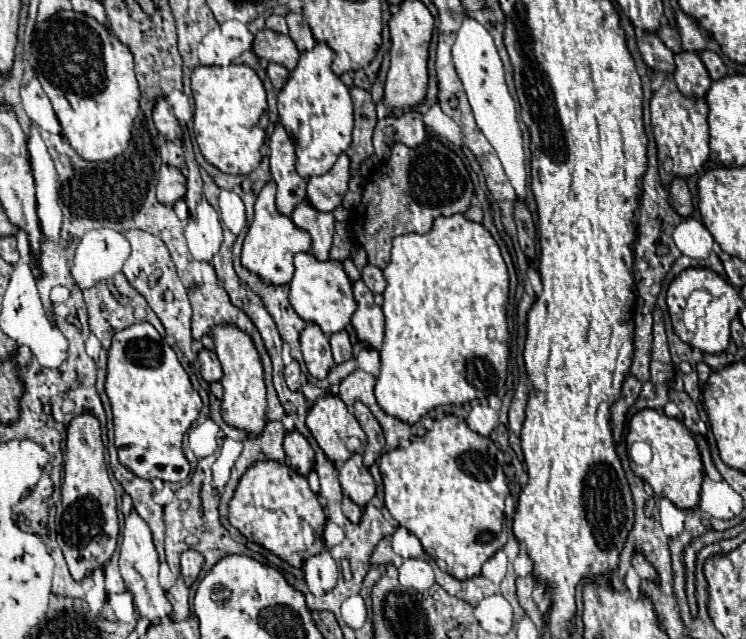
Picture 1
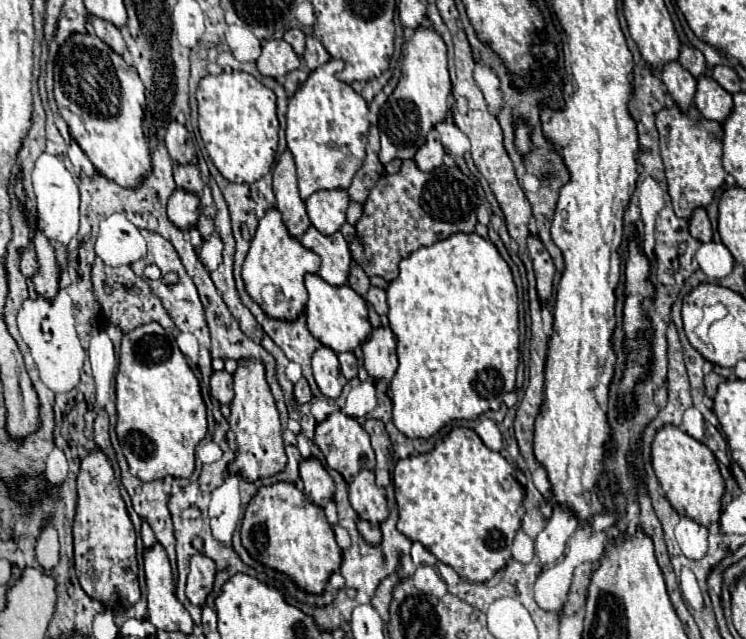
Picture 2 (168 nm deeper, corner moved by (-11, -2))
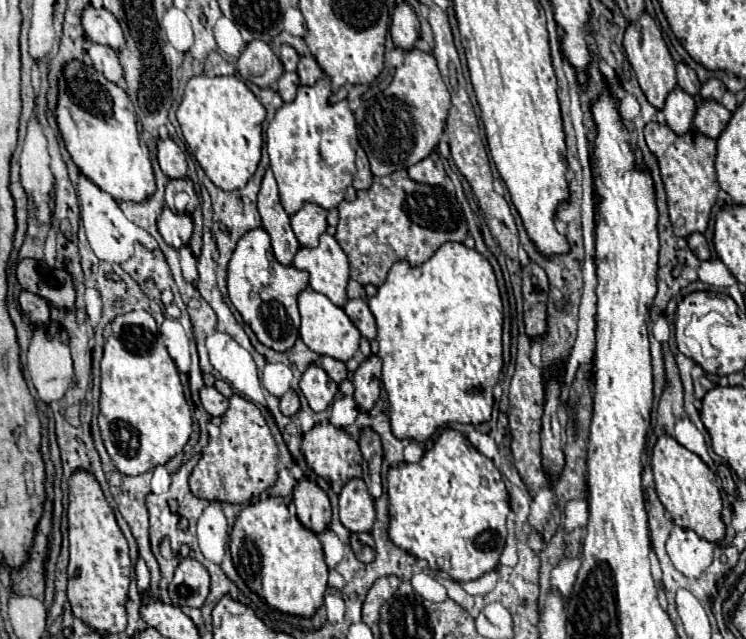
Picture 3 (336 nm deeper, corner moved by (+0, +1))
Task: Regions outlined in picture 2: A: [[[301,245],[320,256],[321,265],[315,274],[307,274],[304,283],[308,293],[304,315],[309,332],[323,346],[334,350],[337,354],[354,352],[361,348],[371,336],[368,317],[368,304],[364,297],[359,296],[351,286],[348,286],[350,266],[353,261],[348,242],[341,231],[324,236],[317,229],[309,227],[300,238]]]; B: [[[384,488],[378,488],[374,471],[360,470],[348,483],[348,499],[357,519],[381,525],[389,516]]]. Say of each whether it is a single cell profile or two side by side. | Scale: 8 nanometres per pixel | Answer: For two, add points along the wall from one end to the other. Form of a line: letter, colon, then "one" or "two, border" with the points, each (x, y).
A: two, border (315, 273), (331, 285), (337, 286), (345, 282), (347, 283)
B: one

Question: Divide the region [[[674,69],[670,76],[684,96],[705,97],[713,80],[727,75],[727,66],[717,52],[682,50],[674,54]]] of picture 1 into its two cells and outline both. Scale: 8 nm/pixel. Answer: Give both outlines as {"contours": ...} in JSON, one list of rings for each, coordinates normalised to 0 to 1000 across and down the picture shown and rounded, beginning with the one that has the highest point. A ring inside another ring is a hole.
{"contours":[[[[948,77],[940,78],[936,85],[938,86],[941,97],[944,97],[944,103],[946,105],[946,110],[949,110],[949,117],[953,125],[962,125],[966,119],[975,117],[976,105],[961,81]]],[[[914,78],[903,85],[903,108],[898,119],[917,150],[945,152],[954,130],[949,110],[934,81]]]]}

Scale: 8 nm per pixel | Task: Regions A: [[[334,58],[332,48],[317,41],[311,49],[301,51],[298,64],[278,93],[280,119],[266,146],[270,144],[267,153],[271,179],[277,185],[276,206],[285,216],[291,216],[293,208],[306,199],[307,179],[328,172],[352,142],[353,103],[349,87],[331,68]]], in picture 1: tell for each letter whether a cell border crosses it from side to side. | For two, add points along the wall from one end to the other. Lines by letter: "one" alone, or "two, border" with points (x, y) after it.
A: two, border (279, 121), (294, 142), (295, 170), (306, 179)

